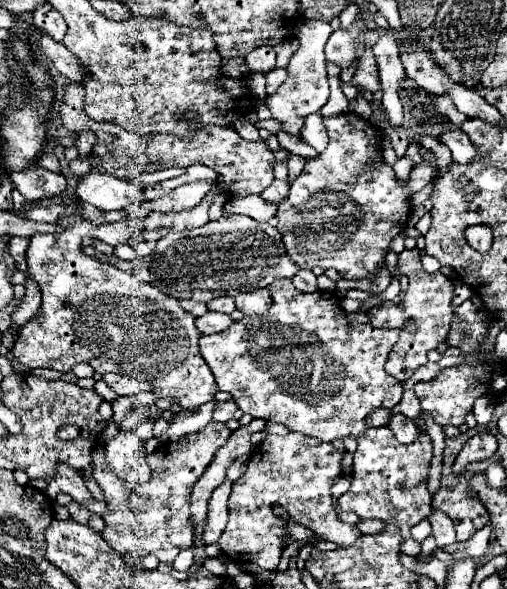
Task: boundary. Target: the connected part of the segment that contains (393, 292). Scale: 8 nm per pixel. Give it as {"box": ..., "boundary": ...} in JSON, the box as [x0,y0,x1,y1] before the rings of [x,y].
{"box":[374,277,401,301],"boundary":[[[393,277],[392,282],[390,283],[390,285],[387,287],[387,290],[375,294],[374,297],[377,297],[383,301],[386,300],[393,300],[395,297],[398,296],[398,294],[400,293],[401,288],[400,288],[400,283],[399,280],[396,277]]]}

